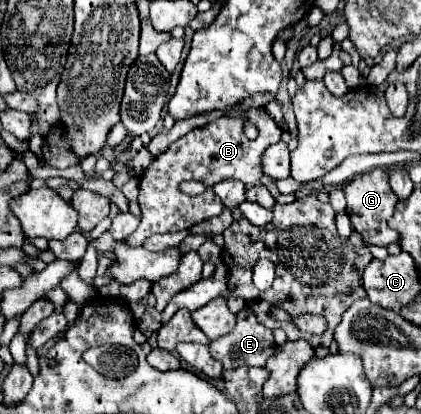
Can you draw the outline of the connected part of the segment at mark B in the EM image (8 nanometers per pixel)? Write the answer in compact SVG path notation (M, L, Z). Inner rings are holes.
M260 107L260 109L248 109L248 121L252 121L258 129L260 129L260 135L258 139L248 139L242 131L244 127L244 121L242 119L230 119L230 117L220 117L200 129L194 129L190 133L186 133L184 137L180 137L178 141L174 141L162 155L158 155L152 165L146 169L146 173L140 177L140 195L138 195L138 203L140 203L140 209L142 209L142 221L138 225L138 229L126 239L130 245L142 245L150 235L154 233L174 233L174 231L186 231L190 229L192 225L204 221L204 219L210 219L210 217L216 217L224 211L224 203L214 195L212 191L212 185L218 183L218 181L224 181L224 179L240 179L246 187L252 187L252 185L258 185L260 179L262 179L262 167L260 167L260 161L262 161L262 153L266 151L268 145L274 145L280 141L280 135L282 135L282 129L274 123L274 119ZM188 179L196 179L196 181L202 181L206 185L206 191L202 195L196 195L196 197L190 197L186 193L182 193L178 189L178 185L182 181L188 181Z

